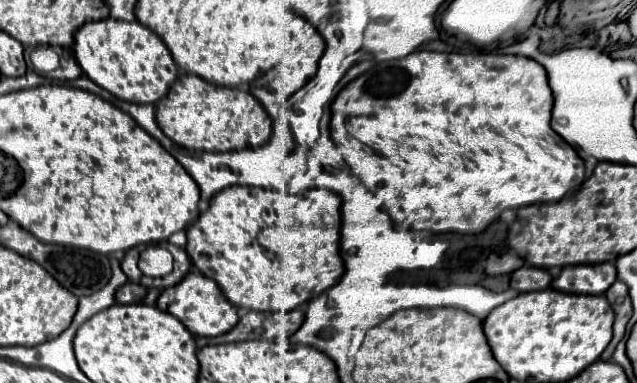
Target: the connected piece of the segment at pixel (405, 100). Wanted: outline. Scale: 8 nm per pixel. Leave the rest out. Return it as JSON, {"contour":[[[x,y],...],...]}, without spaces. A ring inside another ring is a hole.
{"contour":[[[414,51],[404,59],[376,63],[370,71],[350,81],[330,105],[330,131],[334,143],[340,147],[344,161],[350,165],[352,175],[360,179],[364,189],[372,191],[392,215],[392,221],[404,229],[432,231],[432,233],[482,233],[494,223],[504,209],[518,209],[535,203],[558,202],[568,191],[576,189],[584,181],[584,161],[578,153],[550,127],[552,91],[548,87],[546,71],[536,61],[520,55],[492,53],[438,53],[438,51]]]}

